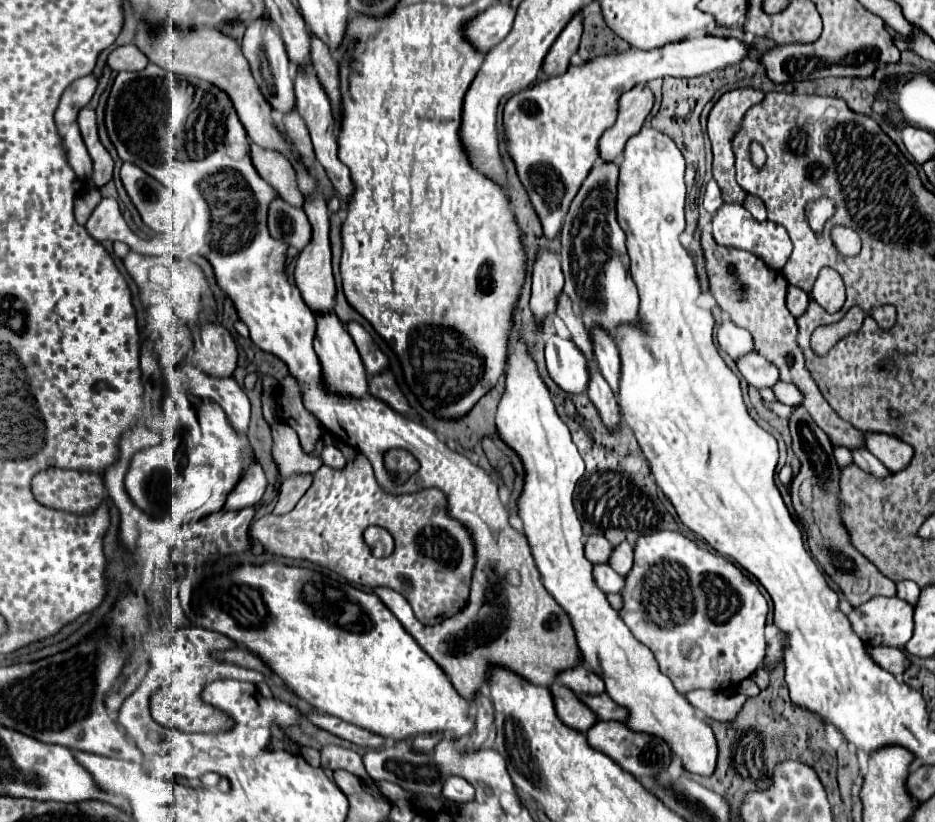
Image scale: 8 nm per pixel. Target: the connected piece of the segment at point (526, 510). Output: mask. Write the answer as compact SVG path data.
M518 329L510 341L510 359L506 371L506 391L496 413L500 437L522 457L526 485L520 497L518 513L524 521L526 539L532 547L536 567L548 593L572 617L580 651L588 669L596 671L606 683L606 693L628 707L628 725L636 731L656 733L668 745L682 765L698 775L710 775L716 767L716 739L710 725L686 701L674 683L660 671L654 655L626 627L620 613L608 603L606 593L596 585L592 563L584 557L584 533L574 511L574 489L584 475L584 459L572 443L570 431L558 417L550 391L538 375L536 363L526 351Z

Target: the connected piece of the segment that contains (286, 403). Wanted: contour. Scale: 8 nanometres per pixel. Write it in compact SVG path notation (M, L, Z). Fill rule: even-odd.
M286 377L286 381L282 381L280 387L282 387L282 393L278 395L278 403L280 403L282 417L284 417L280 421L292 425L300 435L300 443L302 443L304 453L312 453L314 451L314 441L322 435L324 427L302 405L300 387L296 387L296 381L292 377Z

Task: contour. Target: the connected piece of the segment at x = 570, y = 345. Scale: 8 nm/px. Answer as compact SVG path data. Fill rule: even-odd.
M558 335L546 343L546 367L552 381L574 395L586 393L590 383L590 369L586 355L576 347L574 341L566 341Z

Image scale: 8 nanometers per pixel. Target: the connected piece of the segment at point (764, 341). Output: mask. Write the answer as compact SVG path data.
M708 227L702 231L702 247L706 257L706 271L710 277L710 291L722 311L726 311L738 327L744 327L754 335L756 351L780 369L780 379L784 383L814 383L804 367L802 351L796 345L796 321L784 303L788 285L784 275L780 271L768 269L754 253L716 245Z

